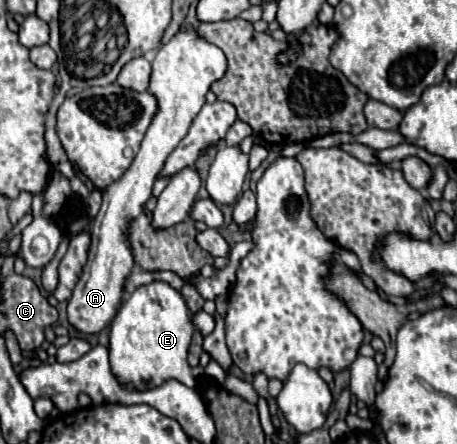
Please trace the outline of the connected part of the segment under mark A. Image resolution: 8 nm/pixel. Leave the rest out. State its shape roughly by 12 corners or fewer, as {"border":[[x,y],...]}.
{"border":[[196,29],[152,61],[158,111],[132,165],[102,191],[68,303],[78,331],[116,315],[134,267],[126,227],[228,59]]}

